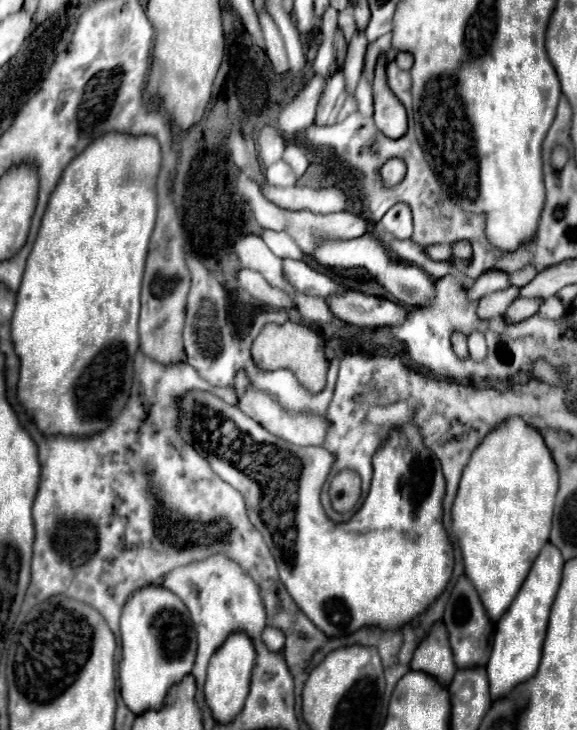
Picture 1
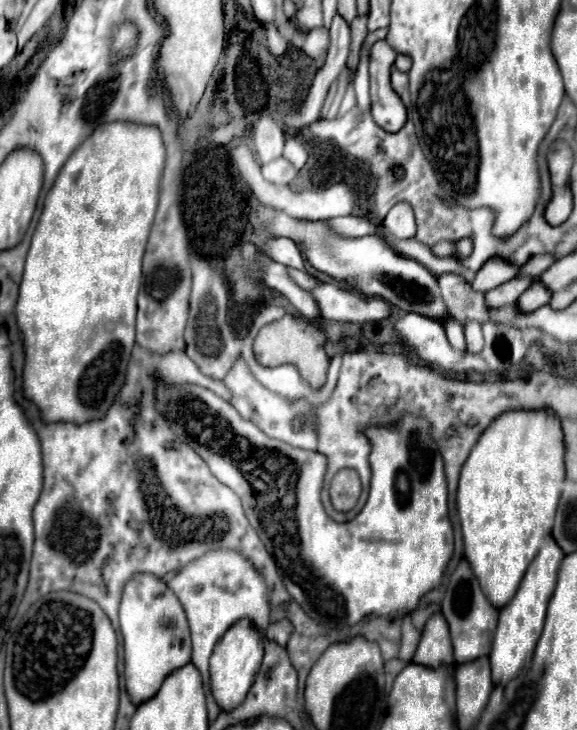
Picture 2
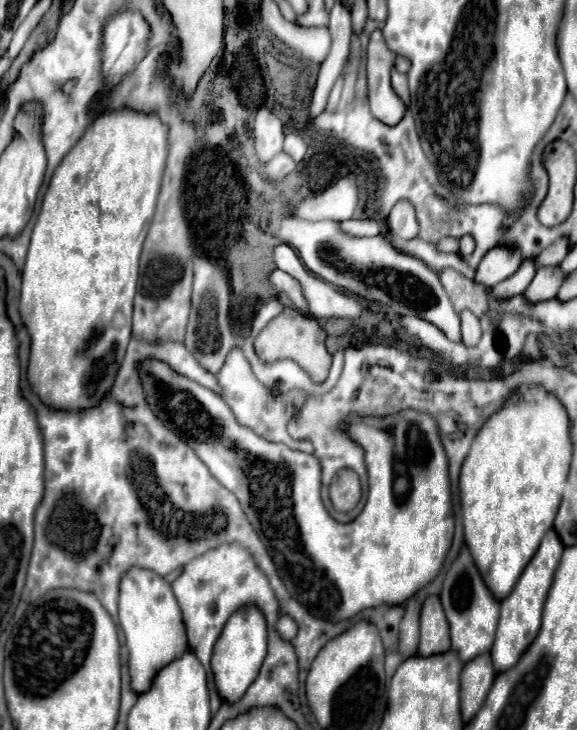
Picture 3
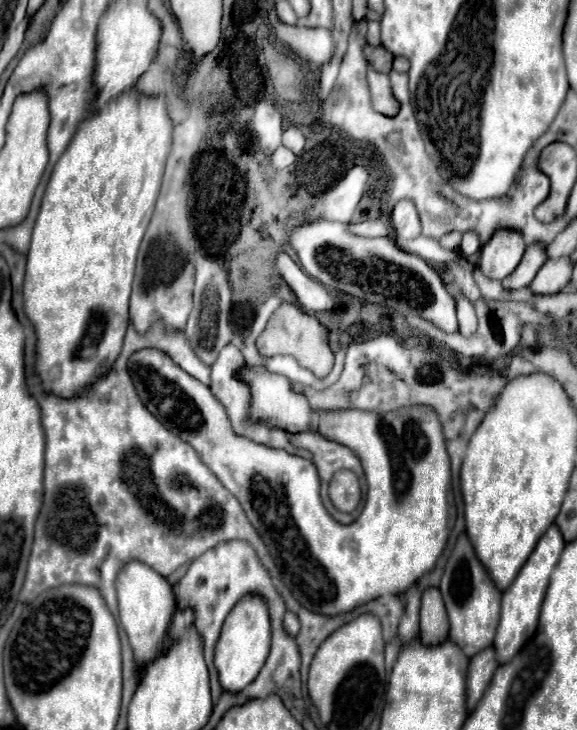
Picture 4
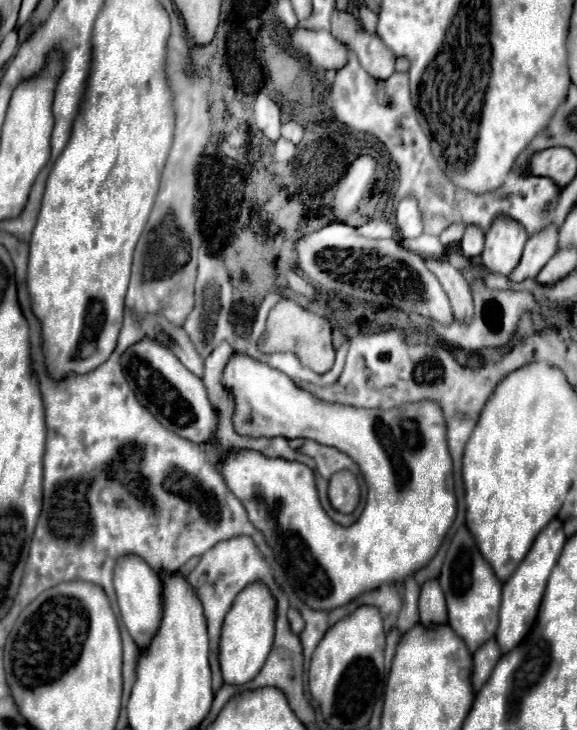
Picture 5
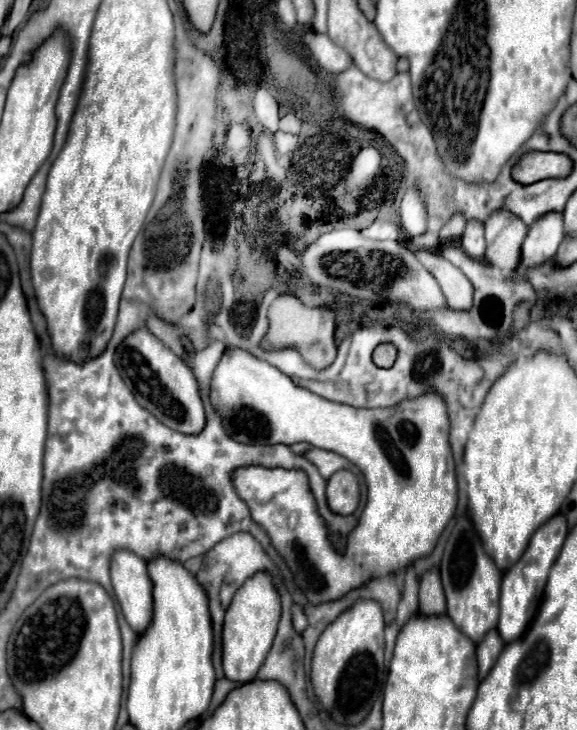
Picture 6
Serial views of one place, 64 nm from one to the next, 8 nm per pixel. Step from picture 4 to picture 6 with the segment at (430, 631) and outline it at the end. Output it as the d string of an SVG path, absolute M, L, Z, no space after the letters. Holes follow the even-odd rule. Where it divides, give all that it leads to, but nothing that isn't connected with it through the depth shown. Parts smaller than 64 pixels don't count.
M430 568L420 578L420 612L422 614L444 614L444 588L440 584L440 568Z

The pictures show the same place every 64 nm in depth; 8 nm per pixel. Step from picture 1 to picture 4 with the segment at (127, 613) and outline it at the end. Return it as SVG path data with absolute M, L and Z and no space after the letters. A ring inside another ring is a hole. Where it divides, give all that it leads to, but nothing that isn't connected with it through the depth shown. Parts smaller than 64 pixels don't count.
M132 560L122 566L122 570L116 576L116 592L118 592L118 618L120 626L126 630L130 646L134 650L136 660L136 676L140 680L140 672L148 660L154 660L168 648L166 644L166 630L168 622L174 612L174 594L172 586L166 582L164 576L154 572L150 566Z

